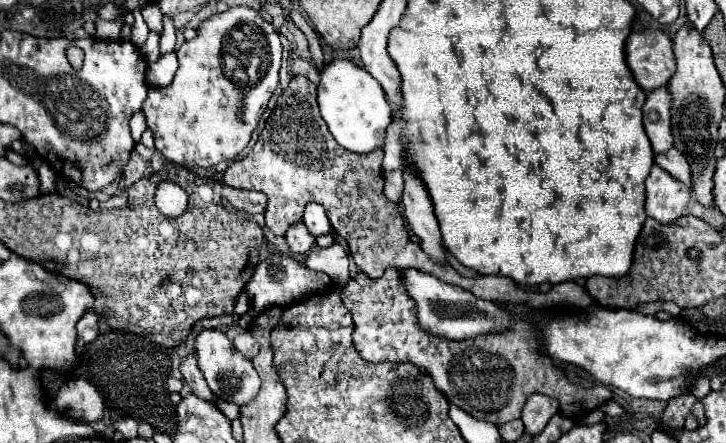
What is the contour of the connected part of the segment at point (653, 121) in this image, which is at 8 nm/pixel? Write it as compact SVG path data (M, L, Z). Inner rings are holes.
M665 85L647 93L647 101L643 105L643 125L655 153L665 153L673 147L671 103L669 87Z

